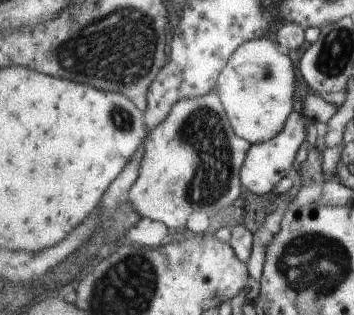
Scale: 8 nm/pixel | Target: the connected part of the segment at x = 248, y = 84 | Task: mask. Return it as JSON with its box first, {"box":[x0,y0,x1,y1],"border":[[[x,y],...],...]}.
{"box":[217,37,297,144],"border":[[[263,37],[244,42],[218,78],[217,92],[235,132],[251,144],[273,140],[294,113],[297,72],[279,45]]]}

